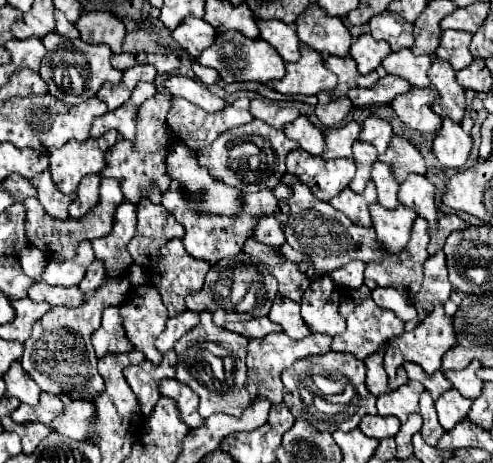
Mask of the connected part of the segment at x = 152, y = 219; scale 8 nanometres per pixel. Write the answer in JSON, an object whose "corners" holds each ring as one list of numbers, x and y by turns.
{"corners":[[141,199,137,203,137,233,129,241,127,251,133,261,141,267,149,267,159,259,159,249,165,241,173,237,183,237,185,231,181,223,159,203,149,203,149,199]]}

